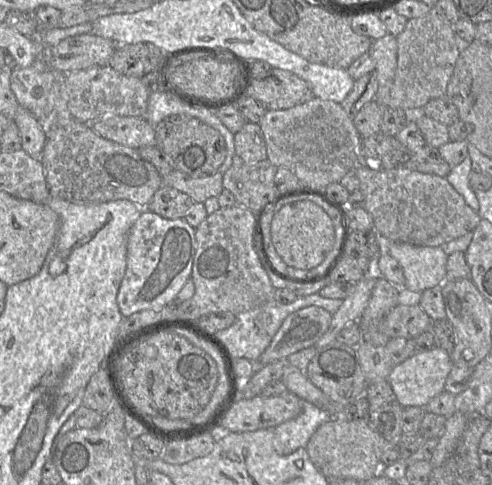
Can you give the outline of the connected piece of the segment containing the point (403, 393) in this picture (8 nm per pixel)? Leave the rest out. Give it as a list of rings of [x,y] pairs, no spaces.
[[[441,347],[415,352],[404,362],[394,365],[387,380],[401,406],[425,407],[434,397],[444,391],[445,382],[453,363],[451,353]]]

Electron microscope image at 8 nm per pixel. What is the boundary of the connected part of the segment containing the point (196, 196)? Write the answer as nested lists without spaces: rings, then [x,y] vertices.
[[[172,170],[162,177],[162,186],[174,188],[188,195],[194,203],[204,203],[208,198],[218,197],[223,188],[222,173],[208,177],[192,177],[178,170]]]

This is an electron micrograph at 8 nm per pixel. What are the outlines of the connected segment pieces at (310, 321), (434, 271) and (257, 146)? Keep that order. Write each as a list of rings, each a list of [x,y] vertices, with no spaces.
[[[308,306],[289,314],[271,343],[258,358],[258,366],[286,360],[288,356],[314,346],[330,326],[332,315],[317,306]]]
[[[390,242],[389,254],[403,269],[404,287],[423,292],[441,286],[447,279],[448,255],[440,246],[416,246],[403,242]]]
[[[246,122],[234,134],[235,154],[244,164],[255,164],[266,159],[265,140],[258,123]]]

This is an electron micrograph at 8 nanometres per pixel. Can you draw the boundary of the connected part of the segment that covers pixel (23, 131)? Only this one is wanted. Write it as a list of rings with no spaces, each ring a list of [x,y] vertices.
[[[18,106],[14,123],[18,127],[22,150],[32,158],[39,158],[46,143],[41,123],[27,109]]]

